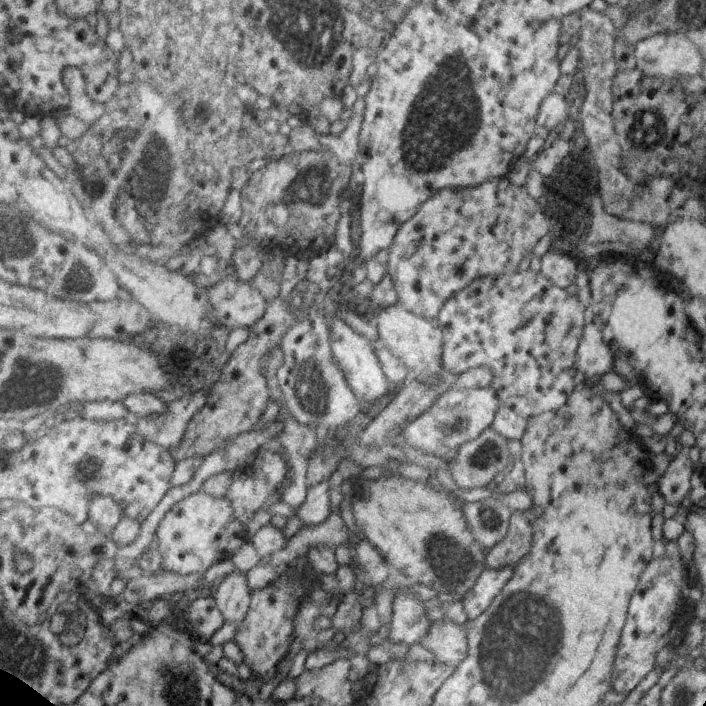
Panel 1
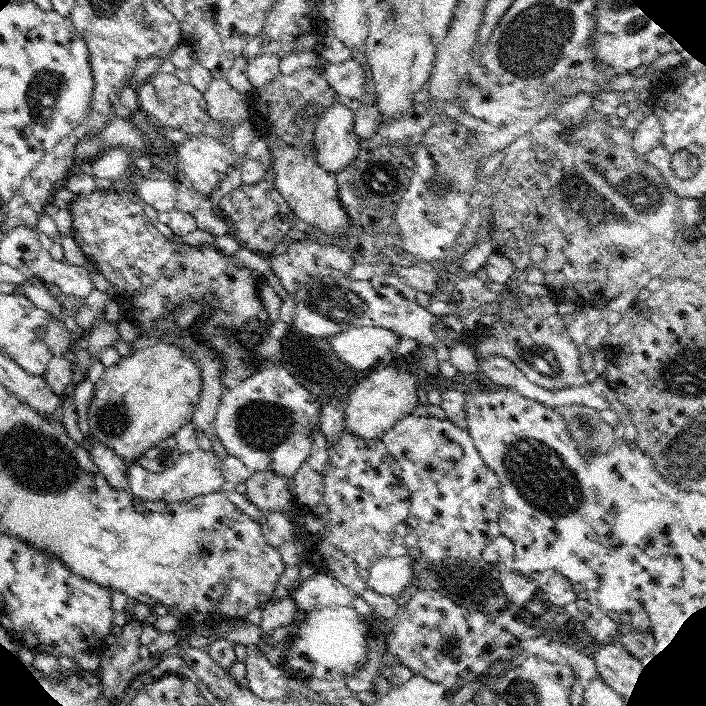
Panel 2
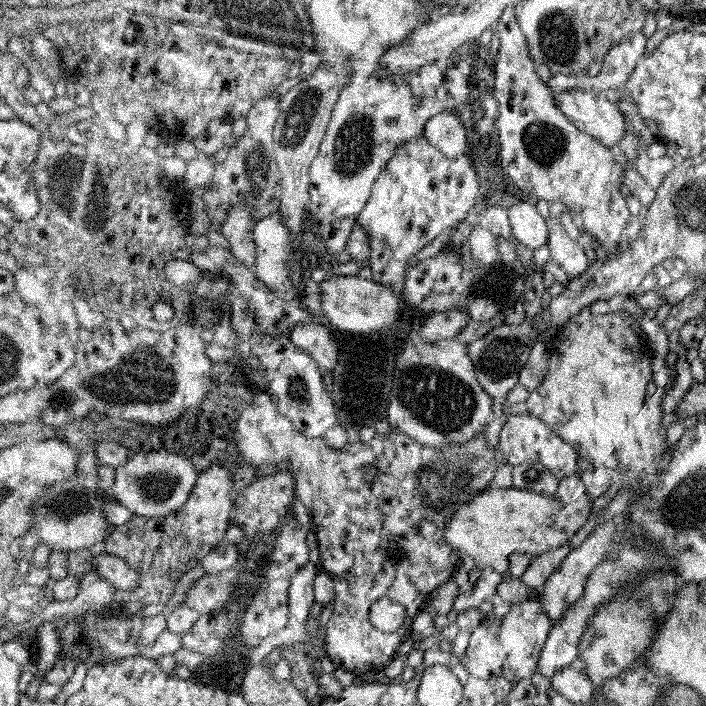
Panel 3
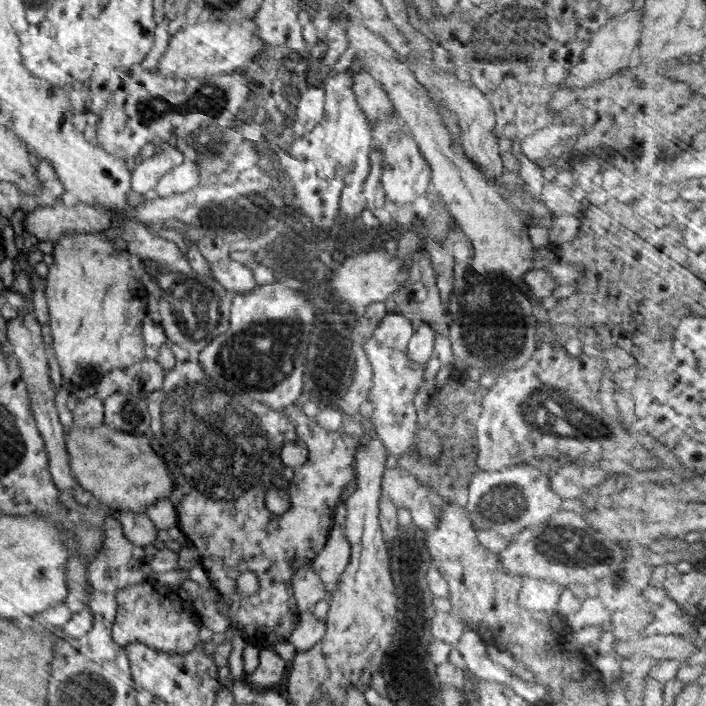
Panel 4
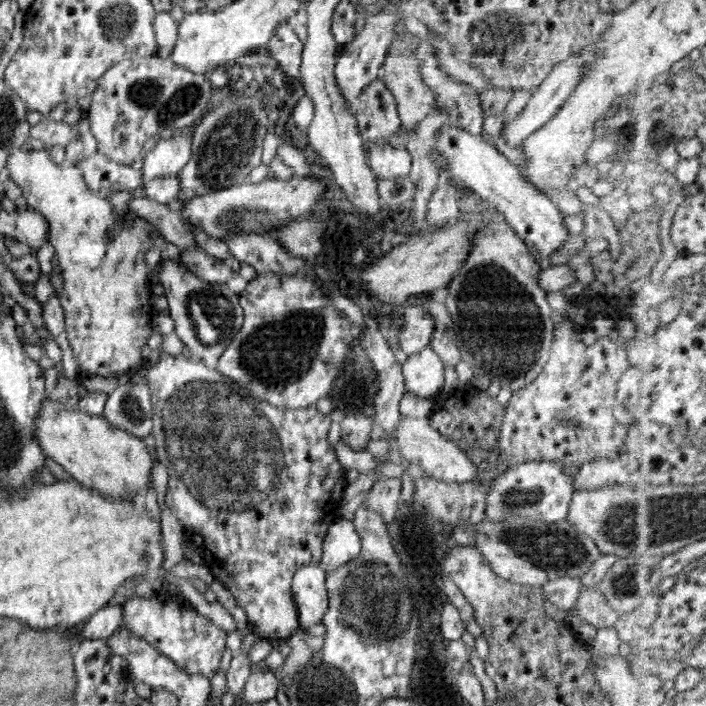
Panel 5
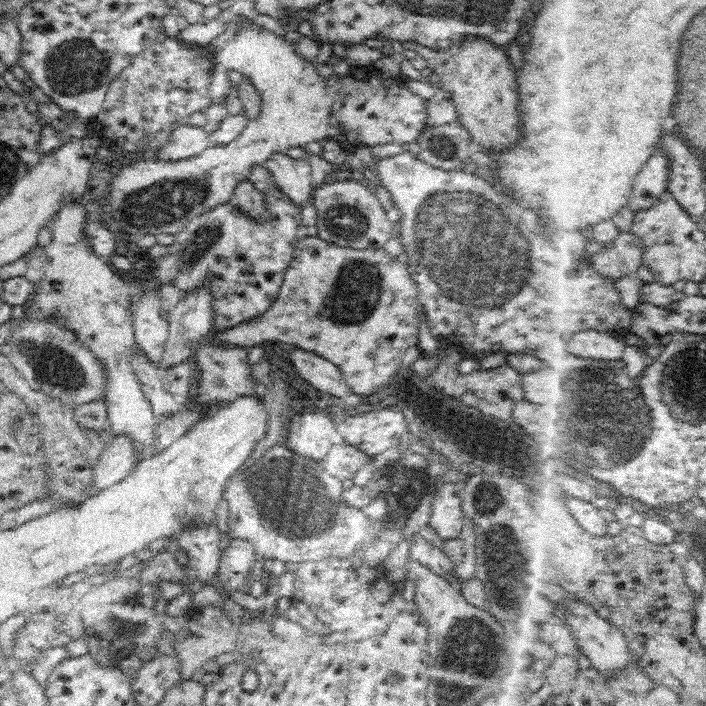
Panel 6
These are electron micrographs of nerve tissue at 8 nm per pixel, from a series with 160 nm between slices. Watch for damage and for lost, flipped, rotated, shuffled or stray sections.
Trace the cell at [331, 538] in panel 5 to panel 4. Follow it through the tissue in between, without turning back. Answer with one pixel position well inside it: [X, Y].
[329, 563]

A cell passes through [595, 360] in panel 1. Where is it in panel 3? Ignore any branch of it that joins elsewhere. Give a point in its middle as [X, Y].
[566, 254]

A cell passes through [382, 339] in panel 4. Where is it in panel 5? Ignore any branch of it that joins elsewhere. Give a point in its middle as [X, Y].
[415, 333]

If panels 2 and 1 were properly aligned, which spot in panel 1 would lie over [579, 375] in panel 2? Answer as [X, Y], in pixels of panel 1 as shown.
[330, 127]

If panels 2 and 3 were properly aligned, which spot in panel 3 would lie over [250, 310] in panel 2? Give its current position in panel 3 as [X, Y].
[356, 473]

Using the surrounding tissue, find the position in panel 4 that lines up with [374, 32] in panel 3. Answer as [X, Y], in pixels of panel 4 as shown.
[401, 29]

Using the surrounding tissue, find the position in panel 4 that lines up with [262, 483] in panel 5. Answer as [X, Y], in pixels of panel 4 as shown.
[254, 478]

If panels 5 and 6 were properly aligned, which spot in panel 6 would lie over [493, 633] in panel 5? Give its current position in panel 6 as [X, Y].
[601, 539]

